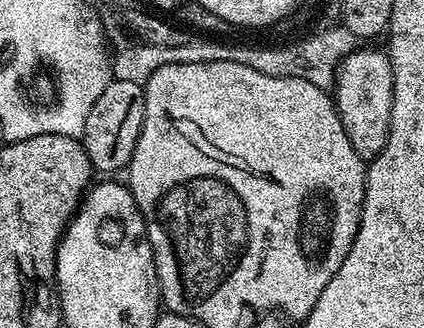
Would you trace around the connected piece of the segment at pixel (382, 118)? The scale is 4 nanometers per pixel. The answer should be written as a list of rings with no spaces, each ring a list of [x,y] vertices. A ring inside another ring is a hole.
[[[384,49],[352,50],[337,67],[331,97],[337,106],[339,120],[343,120],[343,132],[347,132],[347,140],[351,140],[351,148],[366,160],[379,156],[383,144],[387,144],[393,103],[393,65],[388,53]]]

